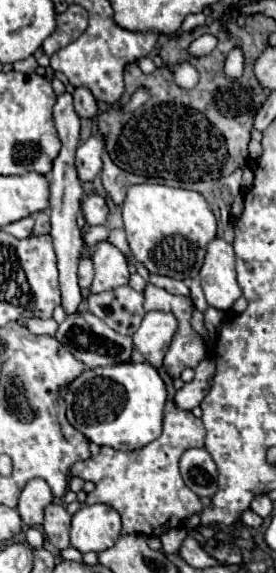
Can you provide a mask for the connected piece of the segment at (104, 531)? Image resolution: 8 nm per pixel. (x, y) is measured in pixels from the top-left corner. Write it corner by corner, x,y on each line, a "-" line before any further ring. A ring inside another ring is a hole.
83,505
71,519
71,547
81,553
101,553
119,539
121,517
105,505

